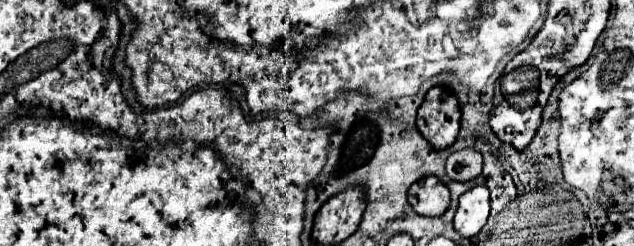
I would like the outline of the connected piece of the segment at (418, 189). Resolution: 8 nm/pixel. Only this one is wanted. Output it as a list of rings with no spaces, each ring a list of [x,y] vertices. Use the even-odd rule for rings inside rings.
[[[435,176],[423,178],[409,188],[409,204],[421,216],[441,216],[449,206],[449,190]]]

